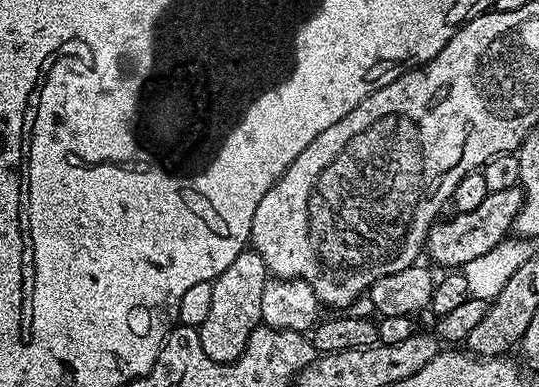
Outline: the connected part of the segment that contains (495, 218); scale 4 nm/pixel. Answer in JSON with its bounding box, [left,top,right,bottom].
[425,186,523,269]

